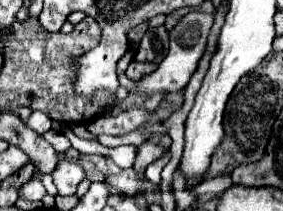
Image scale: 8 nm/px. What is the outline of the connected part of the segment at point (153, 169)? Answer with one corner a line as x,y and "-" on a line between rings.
167,152
162,158
148,165
145,171
147,179
149,179
151,182
155,184
160,184
161,171
163,170
164,166
169,162
169,160
170,153

